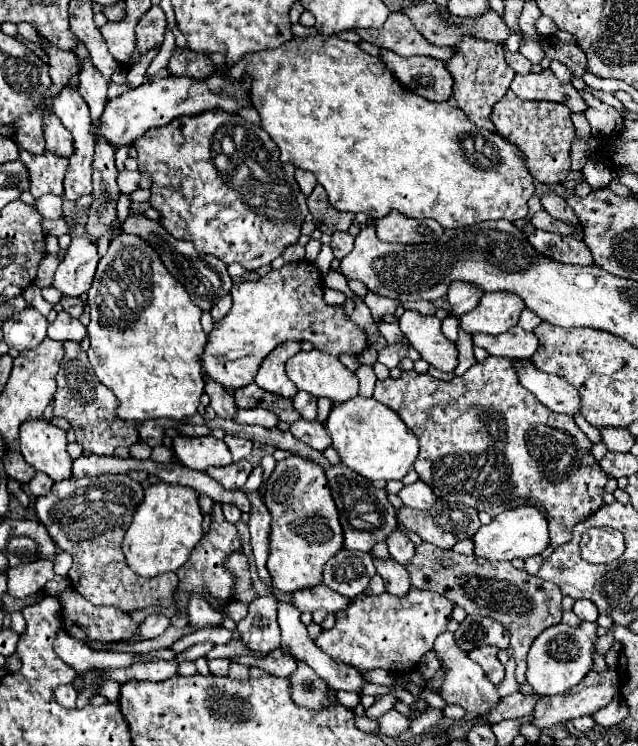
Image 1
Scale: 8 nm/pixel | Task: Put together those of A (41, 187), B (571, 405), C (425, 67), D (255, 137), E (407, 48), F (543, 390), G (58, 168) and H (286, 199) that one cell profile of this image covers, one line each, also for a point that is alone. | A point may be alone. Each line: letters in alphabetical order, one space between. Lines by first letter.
A G
B F
C
D H
E

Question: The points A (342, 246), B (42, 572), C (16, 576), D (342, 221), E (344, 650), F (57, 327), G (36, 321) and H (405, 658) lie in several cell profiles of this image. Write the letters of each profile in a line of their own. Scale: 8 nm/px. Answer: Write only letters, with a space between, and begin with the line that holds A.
A
B C
D
E H
F
G

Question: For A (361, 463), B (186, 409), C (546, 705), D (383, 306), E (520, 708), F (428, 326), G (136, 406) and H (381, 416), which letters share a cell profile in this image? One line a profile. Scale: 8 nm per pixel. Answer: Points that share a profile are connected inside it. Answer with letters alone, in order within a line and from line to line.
A H
B G
C
D
E
F

